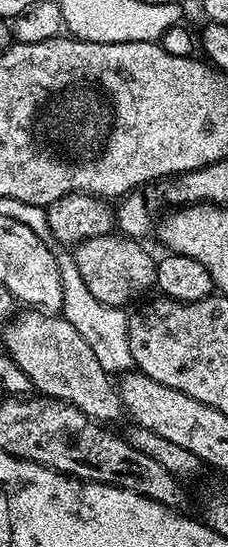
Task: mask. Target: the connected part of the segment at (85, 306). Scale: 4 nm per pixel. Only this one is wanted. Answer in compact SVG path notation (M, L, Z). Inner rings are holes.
M59 250L57 256L63 279L63 305L60 312L62 318L70 322L72 329L76 329L76 333L80 333L84 341L88 341L88 349L92 349L96 361L104 365L104 369L110 376L121 376L134 367L132 349L128 349L127 312L121 307L106 305L92 297L88 286L84 285L84 280L80 277L76 261L69 250Z

